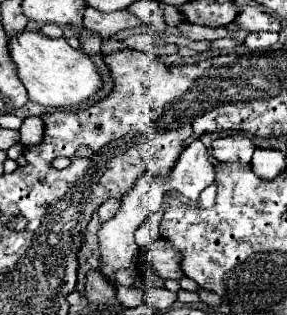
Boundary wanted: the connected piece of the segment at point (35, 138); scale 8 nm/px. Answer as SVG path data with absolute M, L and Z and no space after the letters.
M38 116L32 118L24 118L24 124L20 128L20 142L22 144L38 144L42 140L42 132L44 132L44 124Z

